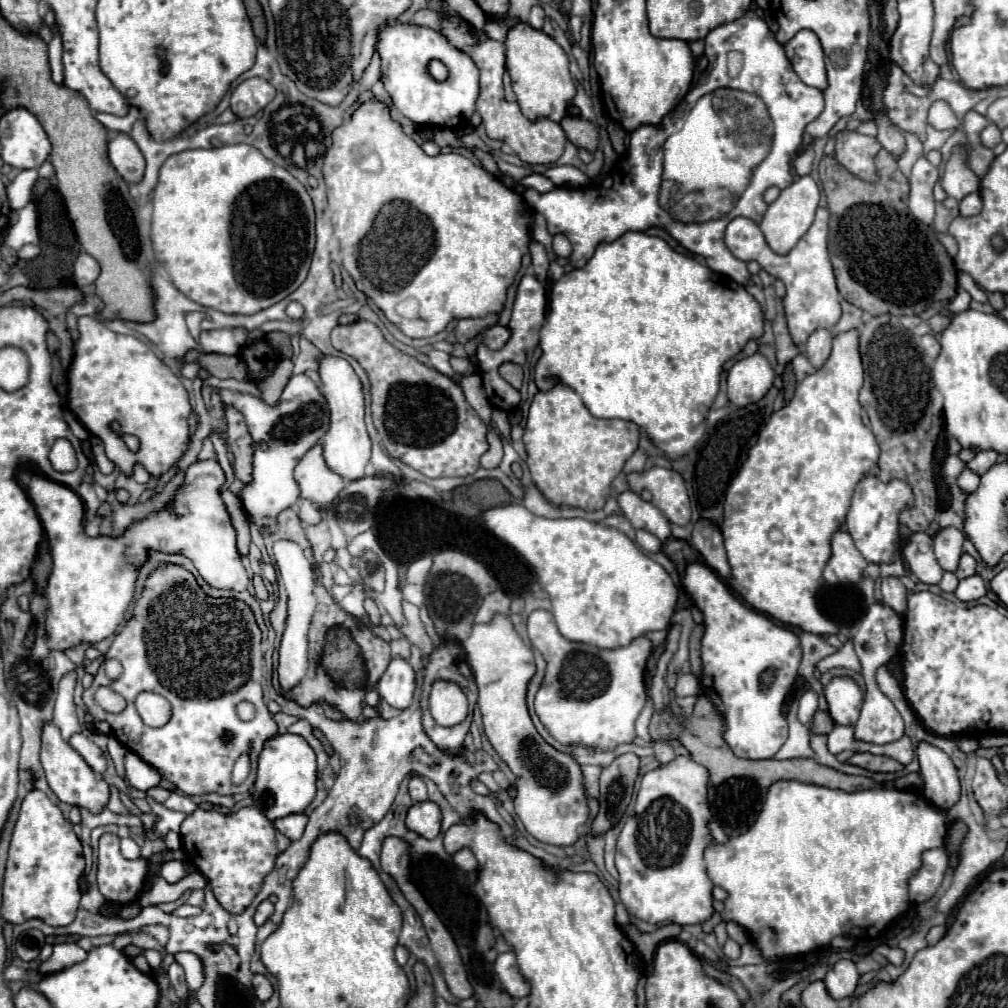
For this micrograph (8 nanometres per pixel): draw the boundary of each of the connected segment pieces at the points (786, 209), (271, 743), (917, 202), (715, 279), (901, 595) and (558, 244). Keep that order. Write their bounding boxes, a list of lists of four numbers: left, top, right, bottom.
[[760,176,820,254],[250,734,316,820],[910,156,938,224],[536,232,764,458],[882,576,906,616],[552,234,570,258]]

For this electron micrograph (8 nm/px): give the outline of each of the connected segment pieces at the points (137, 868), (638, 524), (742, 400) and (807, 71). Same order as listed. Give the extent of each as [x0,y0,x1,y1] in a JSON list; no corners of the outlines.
[[98,834,148,904],[618,490,670,540],[728,352,774,408],[784,30,828,90]]

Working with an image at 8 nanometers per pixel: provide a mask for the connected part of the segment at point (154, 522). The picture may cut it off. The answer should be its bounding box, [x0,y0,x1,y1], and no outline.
[17,460,250,650]

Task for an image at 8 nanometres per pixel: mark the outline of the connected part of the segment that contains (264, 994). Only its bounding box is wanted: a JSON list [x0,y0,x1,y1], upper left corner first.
[252,974,274,1002]

